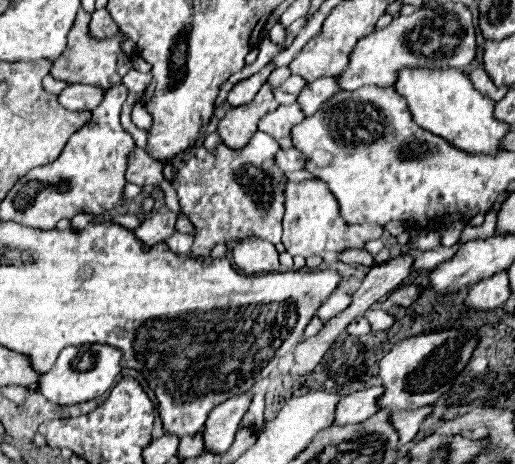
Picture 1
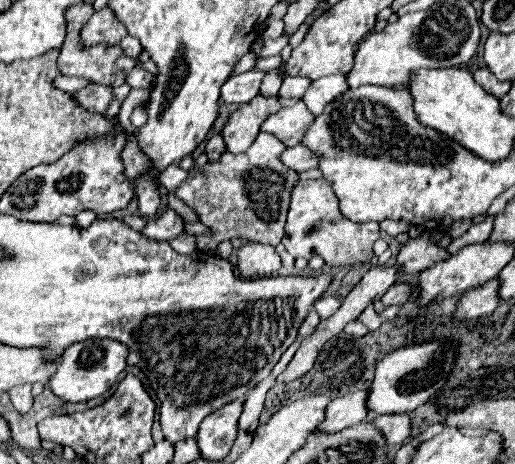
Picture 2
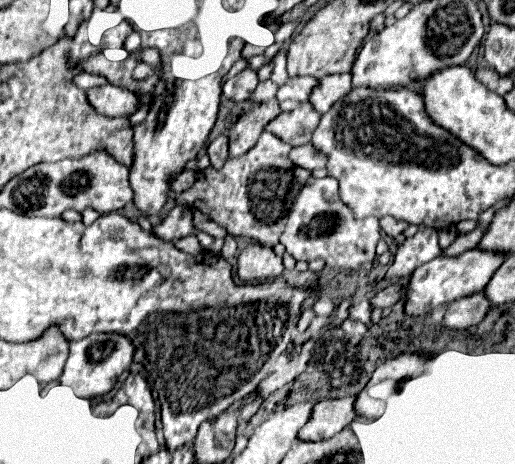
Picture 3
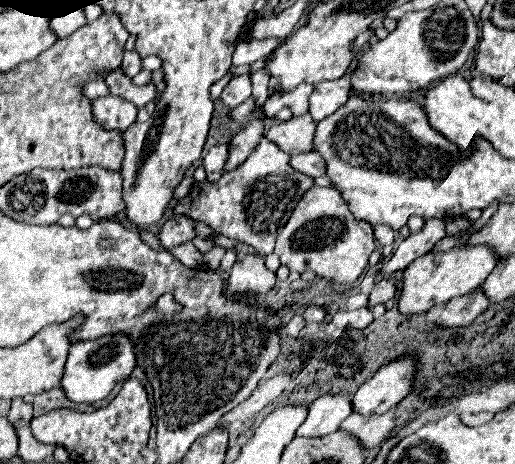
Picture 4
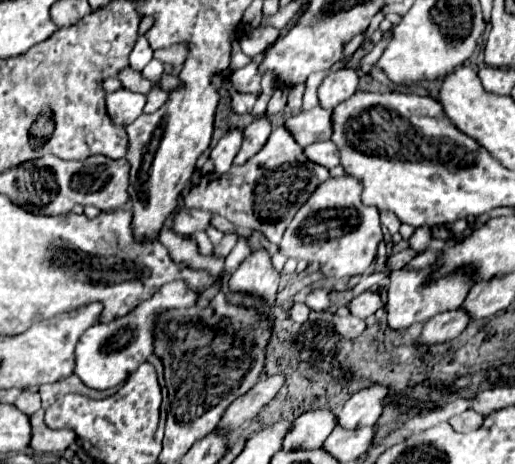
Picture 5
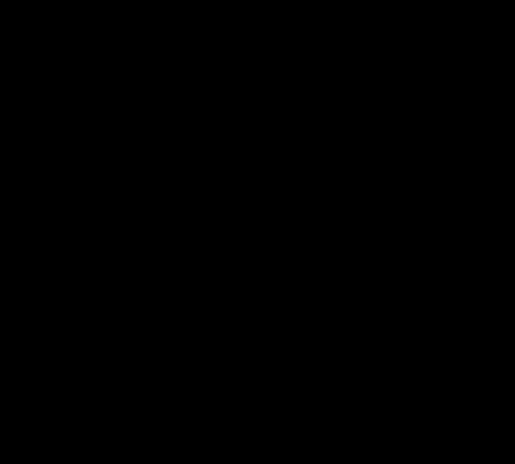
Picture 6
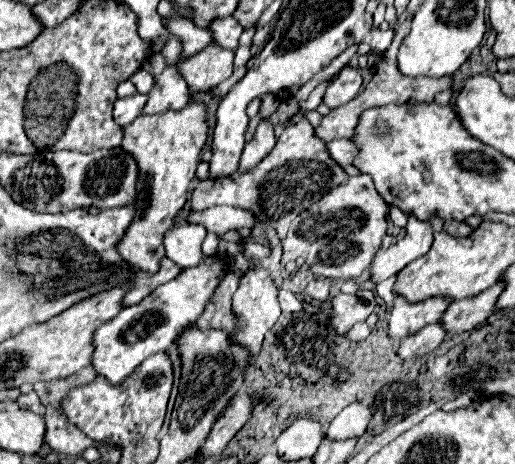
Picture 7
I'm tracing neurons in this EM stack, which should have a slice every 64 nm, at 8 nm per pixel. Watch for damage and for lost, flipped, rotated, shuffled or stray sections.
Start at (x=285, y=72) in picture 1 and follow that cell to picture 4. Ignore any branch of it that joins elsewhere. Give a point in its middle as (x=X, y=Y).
(x=239, y=114)

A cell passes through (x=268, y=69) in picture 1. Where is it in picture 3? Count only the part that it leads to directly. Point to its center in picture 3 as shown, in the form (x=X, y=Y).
(x=239, y=89)

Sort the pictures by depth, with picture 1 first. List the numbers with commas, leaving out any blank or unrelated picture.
1, 2, 3, 4, 5, 7

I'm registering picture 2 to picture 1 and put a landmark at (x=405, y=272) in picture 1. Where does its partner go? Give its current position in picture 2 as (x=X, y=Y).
(x=405, y=272)

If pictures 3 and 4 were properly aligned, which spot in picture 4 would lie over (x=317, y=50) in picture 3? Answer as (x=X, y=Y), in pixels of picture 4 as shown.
(x=310, y=59)

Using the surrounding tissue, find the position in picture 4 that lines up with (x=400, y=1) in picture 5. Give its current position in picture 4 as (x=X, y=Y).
(x=393, y=10)

